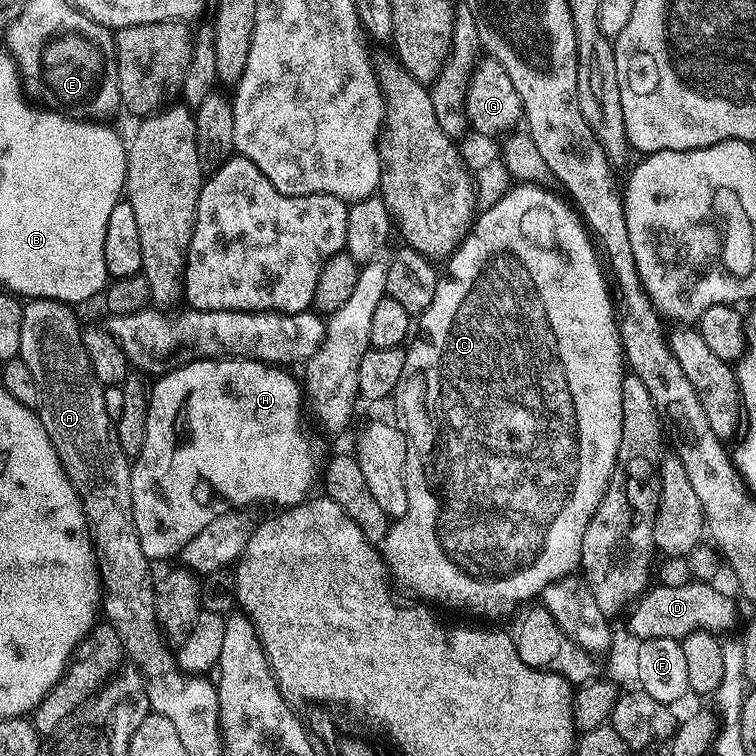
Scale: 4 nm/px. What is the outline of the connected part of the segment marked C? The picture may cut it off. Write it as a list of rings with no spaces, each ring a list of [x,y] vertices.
[[[517,183],[515,186],[509,187],[508,193],[502,198],[498,198],[498,202],[494,202],[494,206],[483,209],[483,211],[477,215],[471,230],[468,231],[468,235],[464,237],[464,241],[456,247],[455,252],[452,253],[450,259],[447,261],[447,264],[449,263],[448,276],[441,275],[436,281],[434,302],[430,302],[430,306],[424,312],[420,313],[418,317],[418,332],[420,328],[420,337],[418,337],[416,341],[413,339],[411,343],[407,345],[406,362],[402,366],[402,378],[398,382],[394,393],[396,412],[400,415],[398,424],[404,435],[408,437],[408,441],[406,442],[406,466],[404,467],[406,502],[408,505],[403,516],[391,521],[382,545],[384,563],[390,573],[391,579],[395,581],[395,583],[397,580],[406,591],[413,592],[414,595],[421,596],[424,600],[433,600],[434,603],[441,604],[444,608],[465,608],[466,611],[473,612],[476,616],[489,616],[492,620],[498,619],[499,616],[505,616],[505,618],[511,617],[521,606],[535,601],[532,599],[534,599],[539,592],[540,595],[547,593],[551,584],[558,582],[563,576],[573,575],[573,573],[580,568],[582,536],[586,534],[586,526],[590,526],[590,518],[594,518],[594,510],[598,510],[598,506],[606,494],[608,483],[610,482],[612,471],[618,458],[618,446],[622,442],[622,382],[626,375],[626,361],[624,358],[624,347],[620,345],[618,312],[614,307],[614,296],[610,291],[609,281],[608,284],[604,281],[604,274],[600,270],[600,262],[596,258],[597,251],[590,241],[589,231],[582,225],[581,219],[573,212],[569,203],[565,199],[562,200],[559,200],[559,198],[552,193],[552,190],[549,190],[547,187]]]

